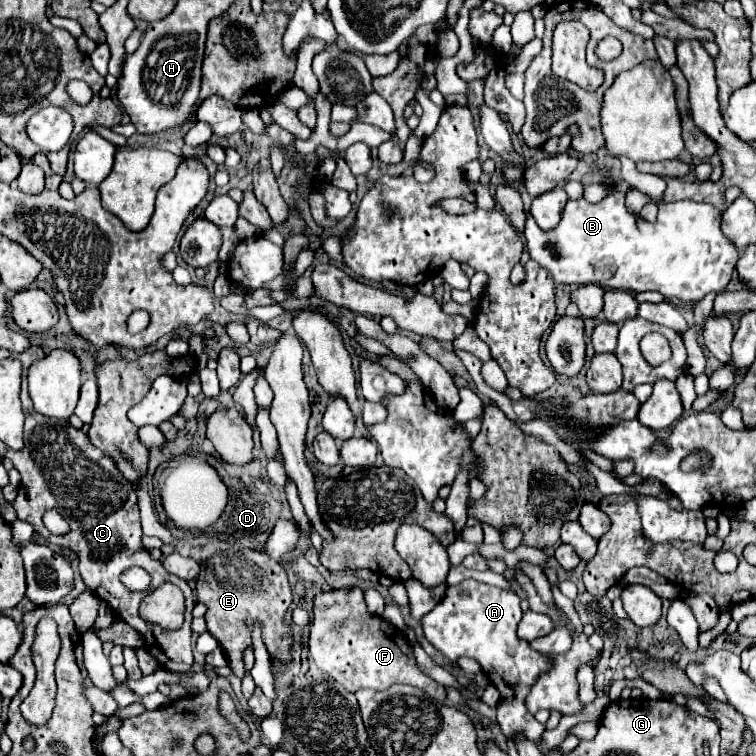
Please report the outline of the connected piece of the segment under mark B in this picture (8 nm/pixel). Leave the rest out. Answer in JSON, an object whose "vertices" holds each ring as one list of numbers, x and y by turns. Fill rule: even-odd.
{"vertices":[[612,192,596,204,580,200,568,200,562,213,562,220,552,230,540,230,534,218,526,212,524,222,524,238,526,248,532,260,552,272,558,284,598,284,610,290,628,290,628,292,644,292,656,290,666,298,700,302,710,292,724,292,730,284,734,266,738,262,738,248,730,238,726,238,720,230,722,212,706,202,666,202,660,206,654,222,648,222,636,214,630,214,624,206,624,192]]}

